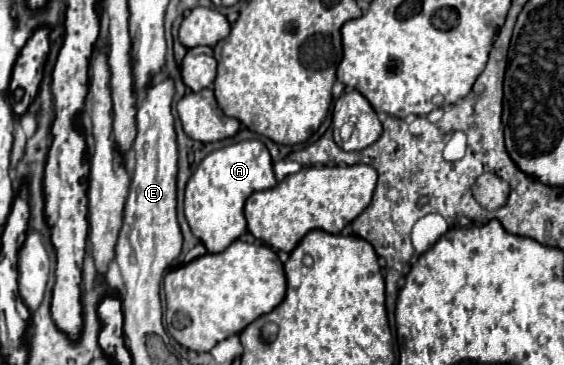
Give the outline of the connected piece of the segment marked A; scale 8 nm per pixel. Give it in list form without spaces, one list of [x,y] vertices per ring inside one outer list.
[[[246,139],[222,149],[212,151],[202,159],[198,169],[192,173],[186,185],[186,199],[184,199],[184,213],[192,233],[206,245],[208,253],[224,251],[232,241],[246,233],[246,219],[244,219],[244,203],[246,199],[264,189],[272,189],[274,169],[272,157],[266,145],[258,139]]]

